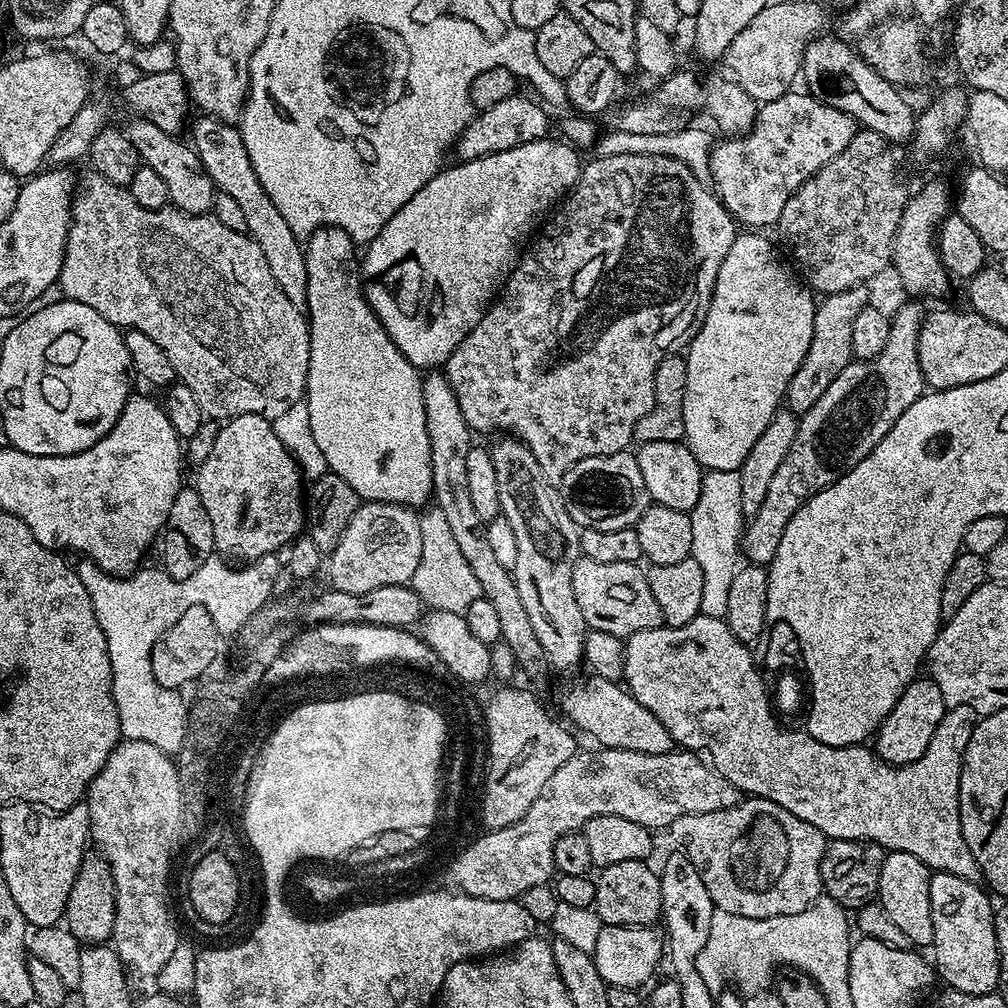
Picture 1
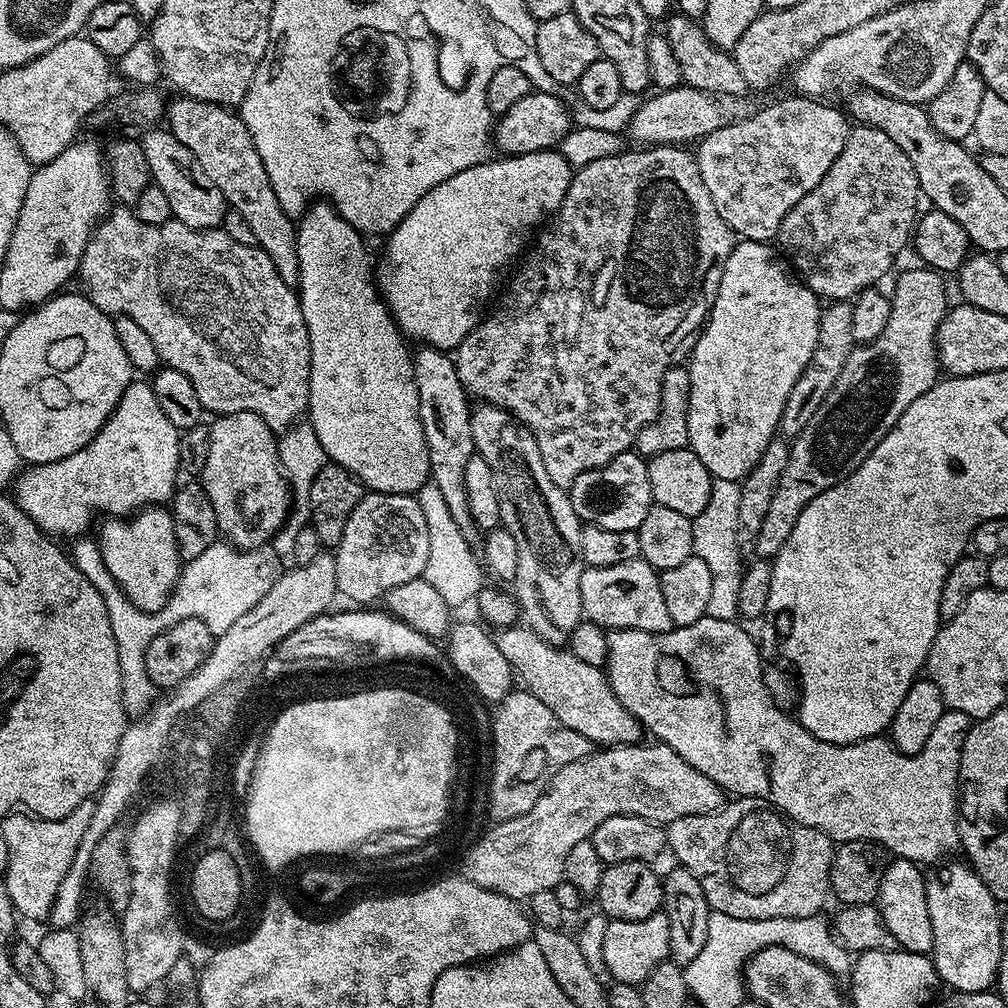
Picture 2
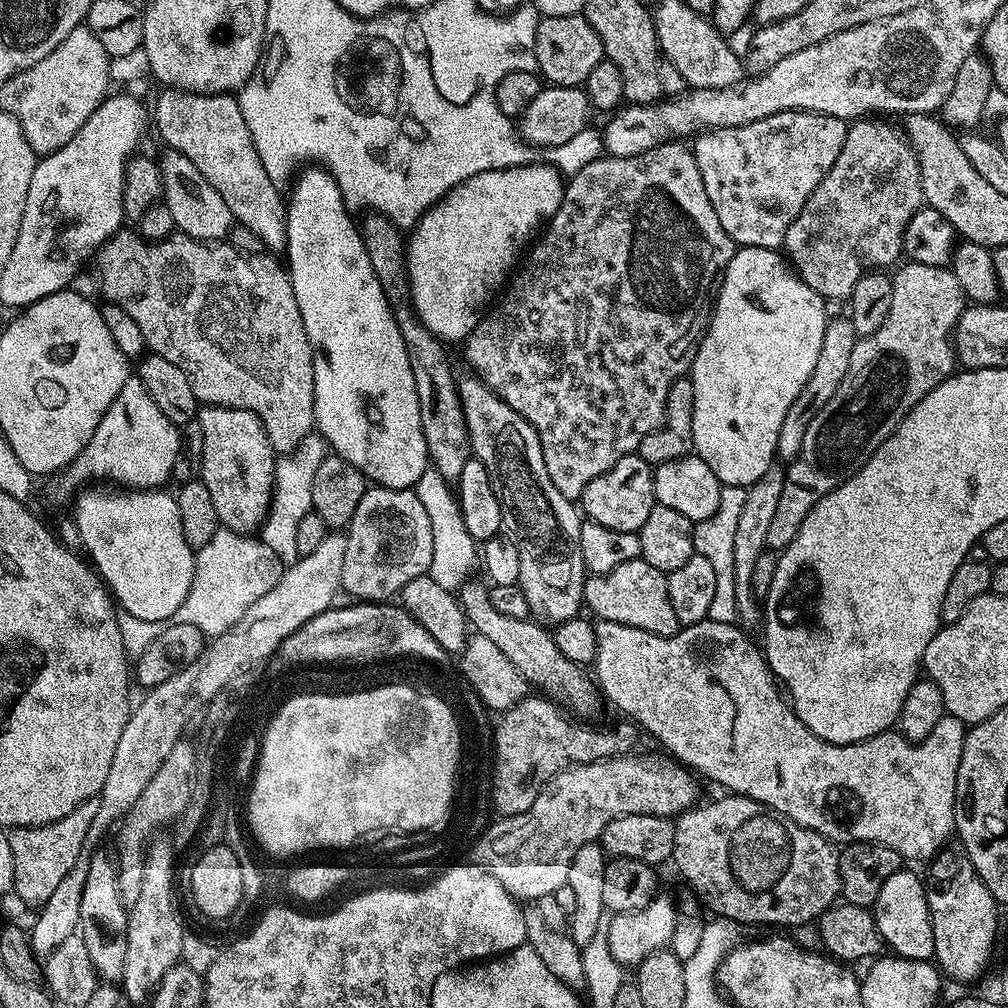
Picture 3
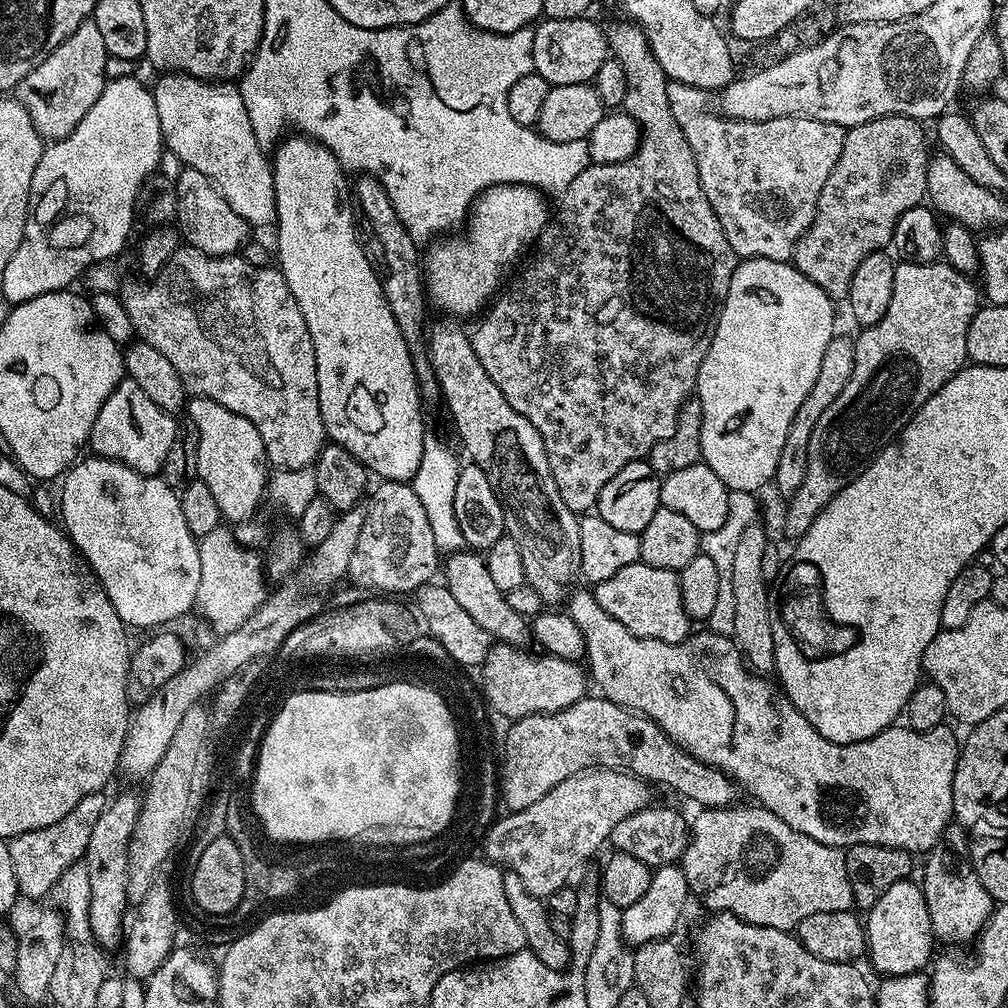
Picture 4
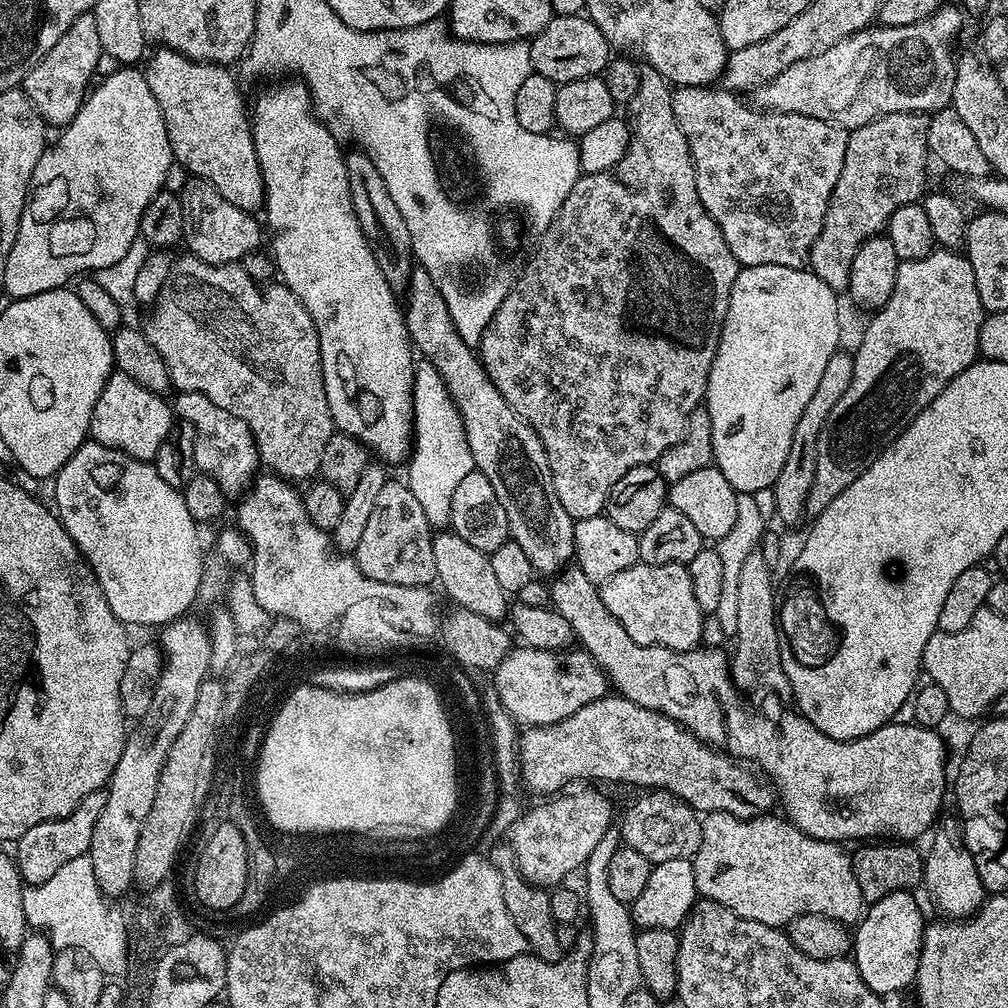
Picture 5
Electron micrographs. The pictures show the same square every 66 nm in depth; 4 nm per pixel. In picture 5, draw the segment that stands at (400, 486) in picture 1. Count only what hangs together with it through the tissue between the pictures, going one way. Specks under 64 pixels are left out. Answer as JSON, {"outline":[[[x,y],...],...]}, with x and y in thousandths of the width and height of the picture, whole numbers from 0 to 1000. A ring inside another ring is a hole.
{"outline":[[[286,77],[283,83],[274,83],[271,87],[266,87],[254,99],[254,104],[249,104],[248,118],[250,120],[250,136],[252,137],[252,149],[256,153],[258,162],[258,172],[262,182],[262,204],[261,213],[266,213],[264,226],[270,229],[270,246],[268,253],[274,260],[274,268],[277,277],[282,285],[287,286],[304,304],[304,312],[312,319],[312,327],[315,327],[315,339],[317,340],[317,350],[319,351],[319,375],[323,383],[323,399],[327,399],[327,411],[330,422],[336,428],[345,433],[351,433],[358,437],[361,443],[365,445],[370,453],[376,454],[382,461],[390,462],[406,455],[409,447],[409,438],[411,430],[409,428],[409,388],[411,387],[411,375],[413,374],[413,361],[409,357],[411,353],[411,342],[405,333],[405,324],[401,318],[401,307],[394,291],[389,289],[387,280],[375,268],[375,260],[371,260],[369,245],[365,243],[365,237],[359,232],[355,216],[351,212],[351,204],[347,200],[347,181],[343,177],[343,165],[341,164],[342,152],[337,151],[338,140],[335,136],[316,119],[310,109],[310,95],[306,92],[306,87],[297,78]]]}

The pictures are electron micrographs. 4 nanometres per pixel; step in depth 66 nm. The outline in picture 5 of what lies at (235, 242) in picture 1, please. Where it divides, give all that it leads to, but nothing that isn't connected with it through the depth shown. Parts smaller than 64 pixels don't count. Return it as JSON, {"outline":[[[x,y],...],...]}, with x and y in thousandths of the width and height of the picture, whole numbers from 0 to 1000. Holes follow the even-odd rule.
{"outline":[[[183,252],[183,255],[172,257],[171,271],[169,276],[161,284],[157,292],[155,301],[150,303],[147,318],[141,321],[141,326],[145,335],[153,341],[153,346],[161,353],[162,359],[168,367],[170,384],[175,389],[195,389],[204,391],[212,403],[220,403],[220,407],[228,407],[248,427],[248,431],[254,439],[254,449],[258,452],[258,460],[261,461],[267,469],[282,473],[287,478],[302,476],[306,478],[311,475],[317,467],[319,458],[319,446],[323,446],[323,438],[327,438],[331,428],[329,412],[327,411],[327,399],[323,399],[323,383],[319,375],[319,351],[317,350],[317,340],[315,339],[315,327],[312,327],[312,319],[308,312],[304,312],[304,304],[291,292],[287,286],[282,285],[281,281],[270,280],[265,283],[266,286],[261,290],[259,283],[248,272],[244,272],[241,261],[233,262],[205,262],[200,260],[195,254]]]}

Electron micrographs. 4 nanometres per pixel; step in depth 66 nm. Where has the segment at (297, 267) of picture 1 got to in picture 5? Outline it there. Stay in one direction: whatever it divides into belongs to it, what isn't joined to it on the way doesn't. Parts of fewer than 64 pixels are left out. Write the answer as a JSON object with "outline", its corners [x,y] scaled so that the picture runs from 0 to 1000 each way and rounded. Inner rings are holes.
{"outline":[[[159,46],[154,51],[146,57],[141,70],[161,109],[174,162],[184,163],[193,178],[212,185],[228,204],[257,211],[262,204],[262,182],[252,149],[250,120],[233,77],[226,72],[229,70],[220,63],[189,60],[171,48]]]}

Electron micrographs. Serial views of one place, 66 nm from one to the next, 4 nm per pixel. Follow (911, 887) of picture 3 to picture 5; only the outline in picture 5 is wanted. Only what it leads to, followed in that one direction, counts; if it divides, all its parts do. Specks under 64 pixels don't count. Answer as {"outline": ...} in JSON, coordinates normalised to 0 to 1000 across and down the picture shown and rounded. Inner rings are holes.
{"outline":[[[904,884],[879,887],[879,891],[860,898],[847,921],[844,947],[851,966],[863,982],[878,990],[884,989],[884,984],[904,981],[909,971],[919,912],[905,888]]]}

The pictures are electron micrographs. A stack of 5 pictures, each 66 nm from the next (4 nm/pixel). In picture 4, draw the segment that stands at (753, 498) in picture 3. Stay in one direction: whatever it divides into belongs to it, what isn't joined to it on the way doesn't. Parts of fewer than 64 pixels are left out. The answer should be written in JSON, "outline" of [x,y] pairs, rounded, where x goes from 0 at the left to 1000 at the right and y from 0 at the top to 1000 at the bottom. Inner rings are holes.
{"outline":[[[757,519],[740,522],[728,549],[728,565],[724,569],[724,581],[728,581],[728,625],[726,634],[738,653],[739,659],[751,669],[762,669],[770,662],[768,657],[768,629],[764,617],[764,577],[756,569],[755,555],[764,532],[758,529]]]}

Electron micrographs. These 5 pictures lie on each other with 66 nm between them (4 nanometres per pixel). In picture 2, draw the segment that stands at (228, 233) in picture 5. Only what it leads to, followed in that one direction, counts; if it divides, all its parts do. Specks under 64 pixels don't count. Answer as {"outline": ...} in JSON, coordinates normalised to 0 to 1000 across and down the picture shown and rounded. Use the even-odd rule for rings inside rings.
{"outline":[[[147,129],[144,135],[141,135],[143,152],[145,153],[145,165],[149,165],[151,174],[150,182],[155,183],[165,192],[165,200],[169,200],[169,208],[173,217],[181,220],[189,226],[212,226],[222,217],[224,203],[222,194],[204,177],[204,169],[196,165],[192,153],[173,137],[173,133],[166,129]]]}

